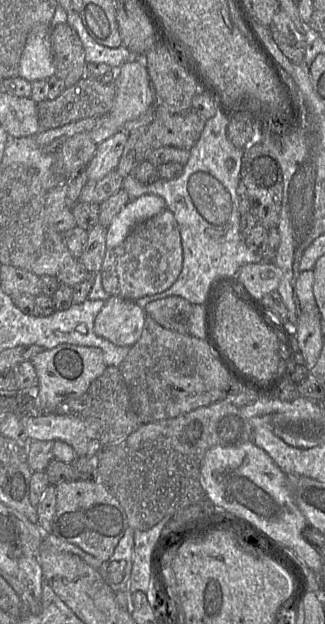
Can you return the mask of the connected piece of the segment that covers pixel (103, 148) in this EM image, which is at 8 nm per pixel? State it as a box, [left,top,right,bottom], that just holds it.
[86,131,128,181]

